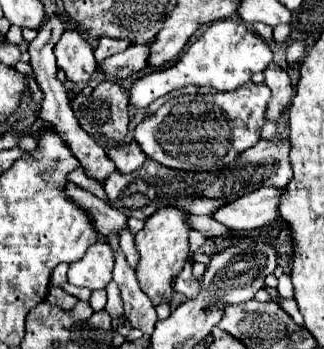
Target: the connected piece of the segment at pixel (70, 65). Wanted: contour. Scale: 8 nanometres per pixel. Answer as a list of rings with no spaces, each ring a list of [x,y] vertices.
[[[79,28],[65,30],[61,40],[55,44],[57,66],[65,70],[67,80],[75,84],[87,84],[97,70],[97,60],[93,56],[93,46],[87,32]]]

